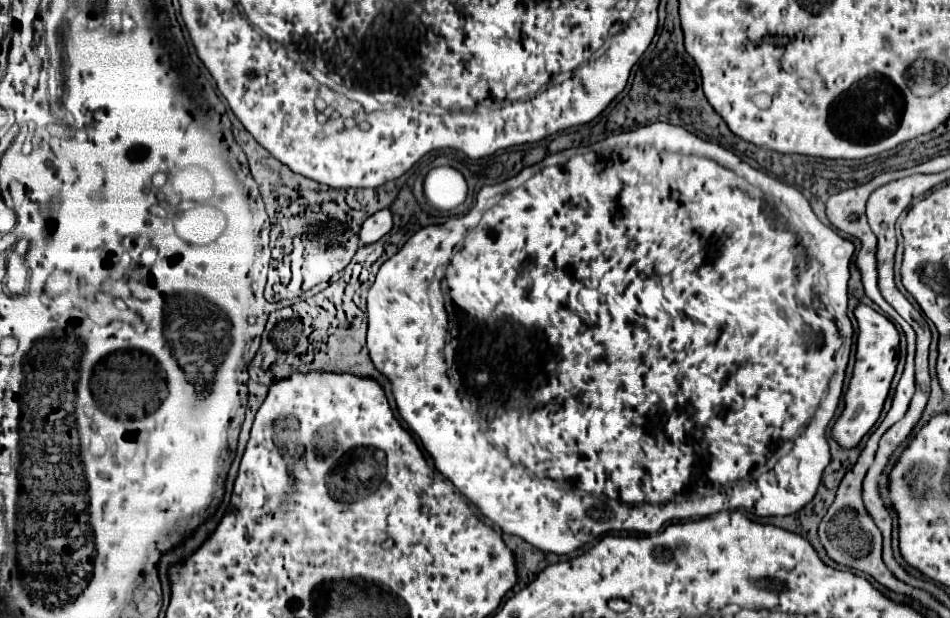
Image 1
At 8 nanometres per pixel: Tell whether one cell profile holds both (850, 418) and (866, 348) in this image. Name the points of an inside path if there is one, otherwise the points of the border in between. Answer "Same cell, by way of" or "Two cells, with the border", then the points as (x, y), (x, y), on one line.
Same cell, by way of (858, 399), (878, 370)

